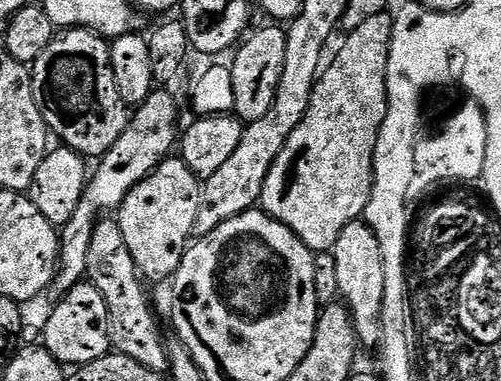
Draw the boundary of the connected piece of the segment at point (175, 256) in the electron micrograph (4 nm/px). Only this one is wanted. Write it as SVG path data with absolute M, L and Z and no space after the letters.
M170 155L160 167L151 171L151 175L147 175L147 179L143 179L143 183L129 192L121 208L116 210L115 219L119 223L119 231L123 231L123 243L127 243L127 251L131 251L131 259L135 259L138 274L146 282L168 282L176 273L194 236L201 186L202 182L188 169L182 158Z

